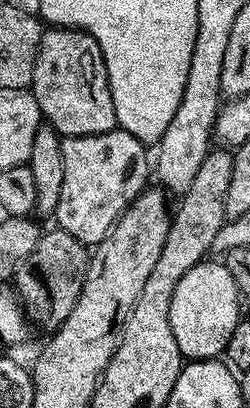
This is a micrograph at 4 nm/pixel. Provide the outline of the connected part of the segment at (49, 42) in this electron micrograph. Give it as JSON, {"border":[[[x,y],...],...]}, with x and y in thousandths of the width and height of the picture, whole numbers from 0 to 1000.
{"border":[[[208,71],[196,78],[196,86],[192,78],[164,83],[120,216],[152,248],[164,284],[248,336],[468,319],[464,260],[440,238],[432,181],[392,100],[300,71]]]}

